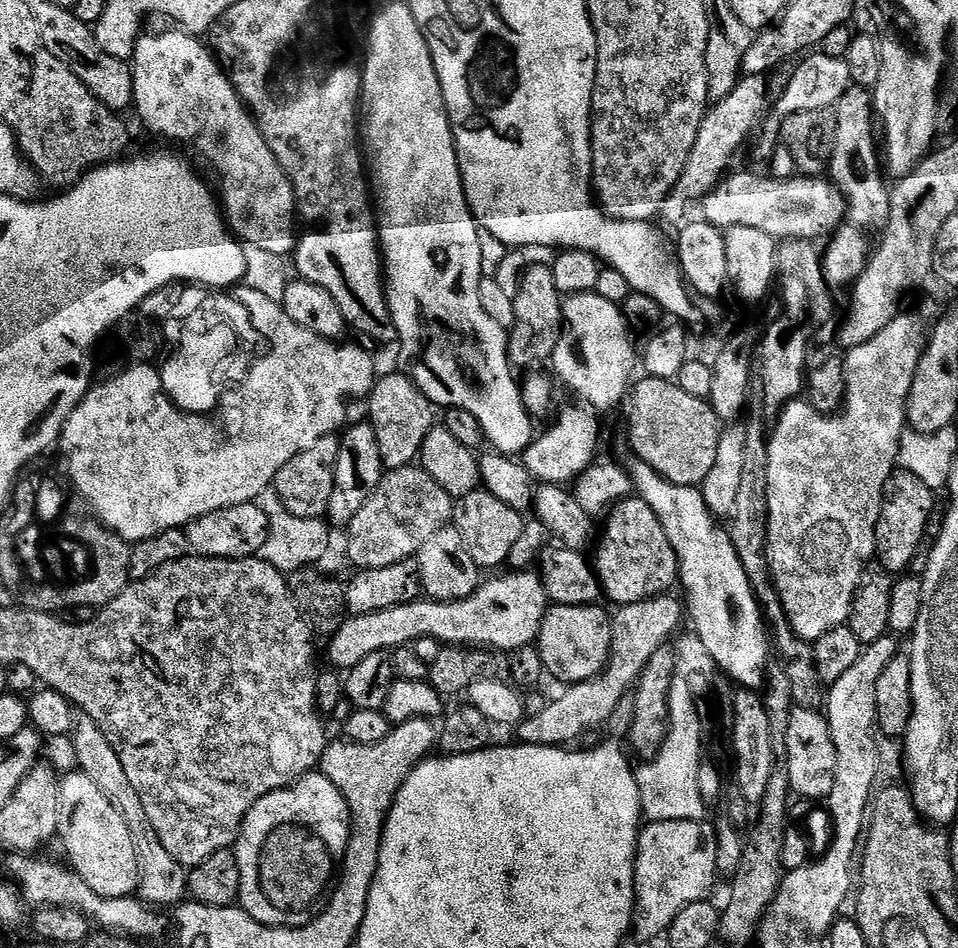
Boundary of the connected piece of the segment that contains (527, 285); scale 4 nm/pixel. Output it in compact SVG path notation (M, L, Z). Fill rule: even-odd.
M529 263L524 269L523 275L520 278L520 286L516 295L511 297L512 314L510 317L510 325L512 324L512 332L507 333L508 341L508 363L513 369L532 368L528 370L536 370L539 364L547 365L551 361L552 355L555 352L555 346L559 341L561 333L561 303L562 297L560 292L554 286L554 278L552 277L552 269L547 263L534 264Z

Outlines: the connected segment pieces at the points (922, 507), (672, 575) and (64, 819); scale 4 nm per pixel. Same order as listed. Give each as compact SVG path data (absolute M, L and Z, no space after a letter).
M907 474L893 475L891 480L886 482L884 487L884 498L880 501L880 517L876 520L876 543L874 545L874 556L885 573L900 572L916 556L920 548L920 539L928 528L928 511L932 508L933 493L918 483L914 477Z
M639 498L622 500L607 513L606 519L594 561L594 571L603 595L609 596L616 606L637 604L665 595L671 589L668 587L678 580L676 556L650 506Z
M72 770L68 777L60 780L58 790L60 826L58 840L64 843L67 863L94 890L94 894L106 898L123 898L136 892L138 862L134 858L134 842L130 842L130 830L122 822L122 814L114 810L110 798L86 778L79 770Z

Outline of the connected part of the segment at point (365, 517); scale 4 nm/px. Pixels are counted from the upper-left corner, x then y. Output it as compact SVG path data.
M419 466L385 471L366 506L348 523L348 560L356 570L385 568L411 561L438 530L452 524L454 498Z

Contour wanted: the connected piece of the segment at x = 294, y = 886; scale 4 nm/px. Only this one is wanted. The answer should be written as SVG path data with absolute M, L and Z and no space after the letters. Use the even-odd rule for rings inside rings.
M319 770L309 772L288 788L266 794L266 798L246 814L240 837L234 845L240 875L239 907L248 912L250 918L272 928L301 928L303 924L309 924L314 909L325 899L334 880L334 856L332 860L328 844L347 844L349 823L348 807L342 794Z

